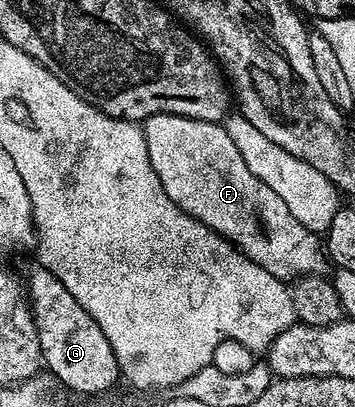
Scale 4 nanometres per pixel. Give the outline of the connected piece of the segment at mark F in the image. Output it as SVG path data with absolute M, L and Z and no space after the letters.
M158 114L143 121L142 127L150 166L154 174L158 174L158 182L162 182L162 190L170 202L174 202L174 206L219 234L274 278L291 282L297 276L315 276L325 271L326 248L321 237L306 230L306 226L302 226L302 222L298 222L298 218L286 210L286 202L282 202L282 198L278 198L278 194L274 194L274 190L262 182L262 178L250 174L250 166L246 166L246 161L238 154L238 146L223 123L207 124L205 120L195 120L189 116Z

